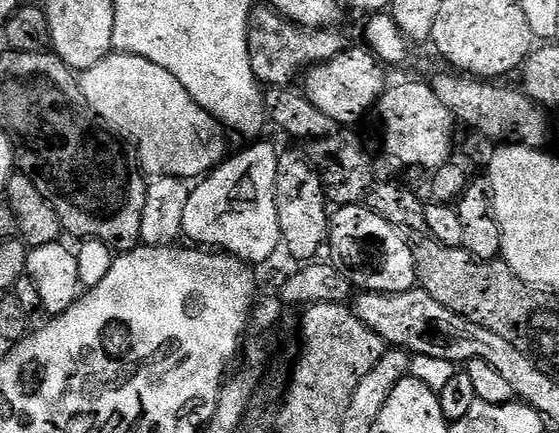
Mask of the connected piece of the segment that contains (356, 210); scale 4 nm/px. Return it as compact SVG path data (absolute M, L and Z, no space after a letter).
M342 205L333 212L329 246L334 246L333 258L355 288L363 291L404 293L415 290L418 283L418 266L414 251L405 234L394 227L384 216L366 205Z

